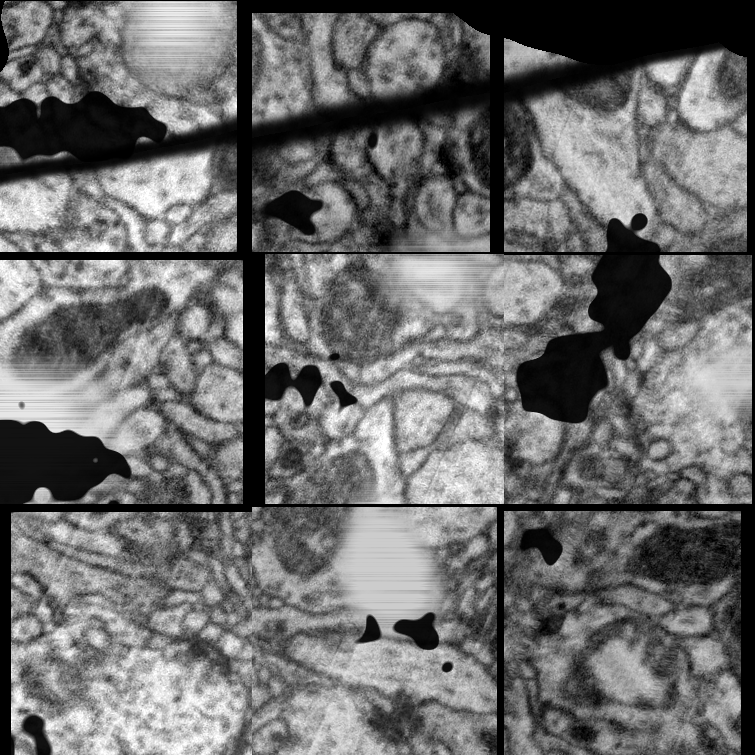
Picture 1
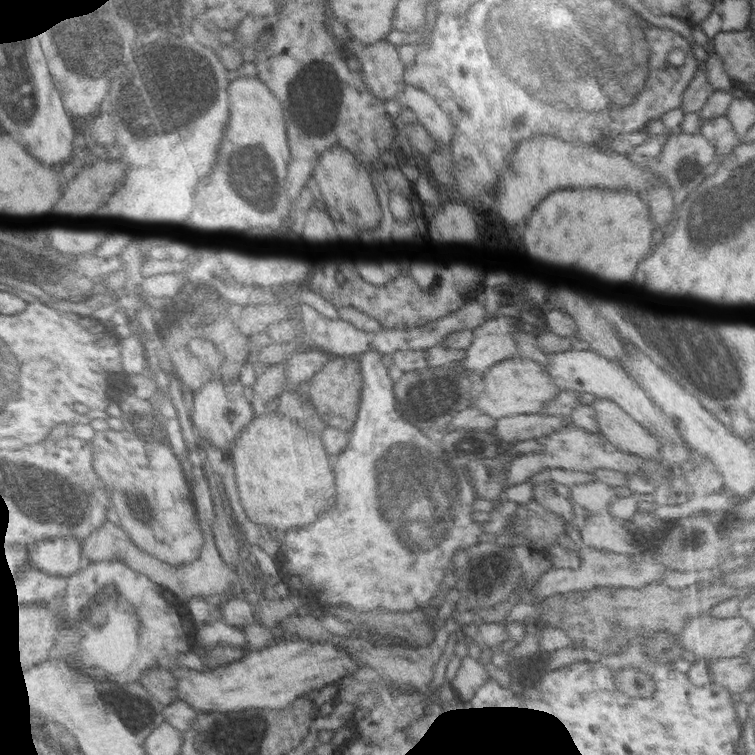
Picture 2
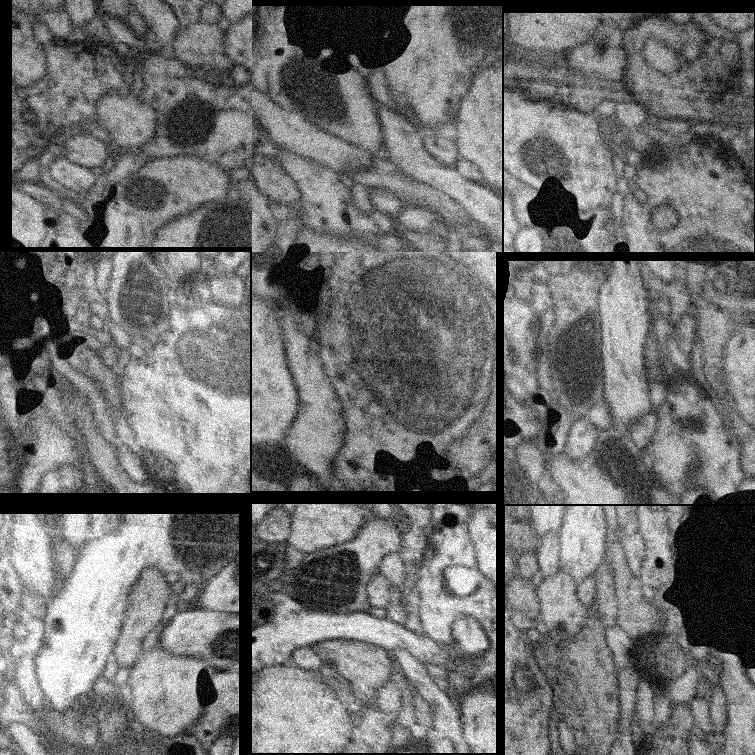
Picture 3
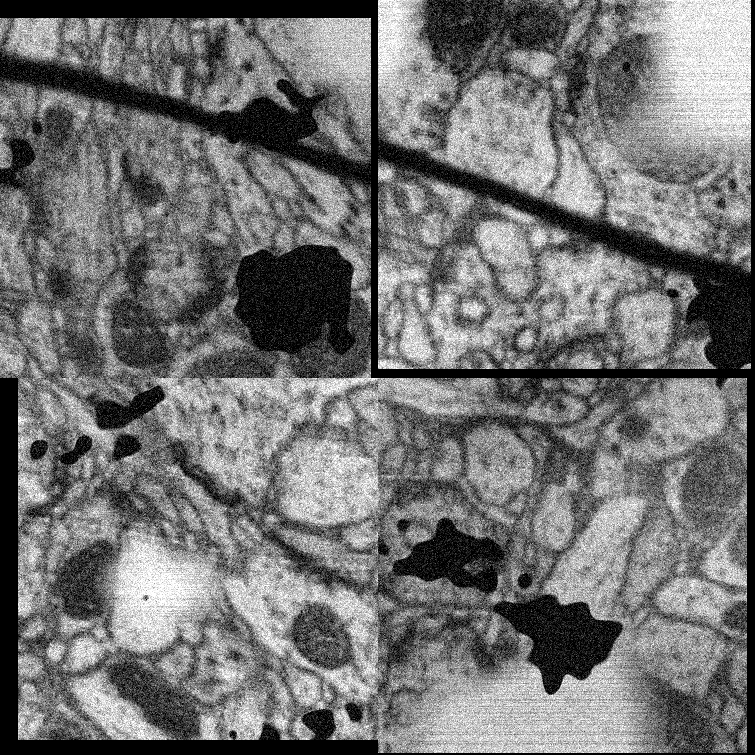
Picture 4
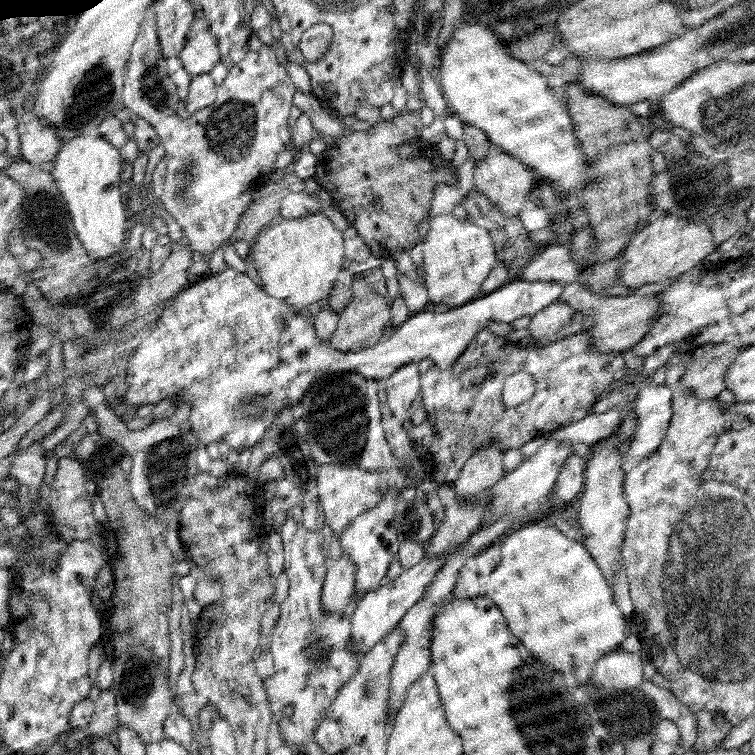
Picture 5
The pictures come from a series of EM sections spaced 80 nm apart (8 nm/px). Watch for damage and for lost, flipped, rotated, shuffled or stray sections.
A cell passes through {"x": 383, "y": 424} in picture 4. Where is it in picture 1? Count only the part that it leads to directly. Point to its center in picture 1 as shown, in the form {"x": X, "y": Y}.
{"x": 420, "y": 414}

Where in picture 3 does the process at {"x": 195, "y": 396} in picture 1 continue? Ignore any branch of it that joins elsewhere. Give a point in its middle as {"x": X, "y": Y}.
{"x": 322, "y": 523}

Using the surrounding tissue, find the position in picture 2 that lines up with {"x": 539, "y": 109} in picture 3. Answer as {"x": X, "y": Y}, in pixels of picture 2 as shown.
{"x": 187, "y": 500}

